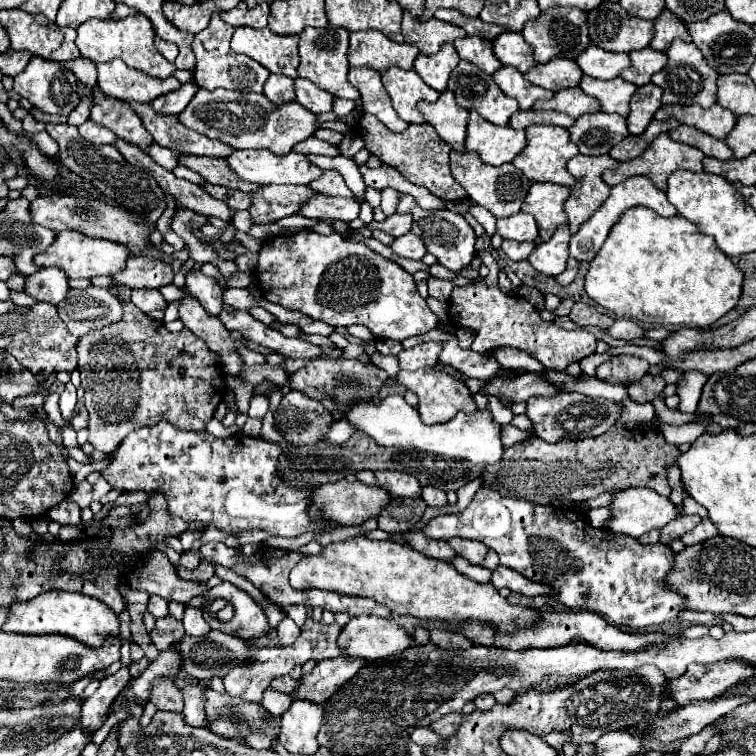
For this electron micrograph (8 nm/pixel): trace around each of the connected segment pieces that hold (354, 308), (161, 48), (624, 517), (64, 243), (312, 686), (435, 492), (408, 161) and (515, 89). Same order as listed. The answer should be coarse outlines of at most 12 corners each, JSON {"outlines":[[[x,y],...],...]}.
{"outlines":[[[340,234],[268,238],[268,302],[406,340],[438,318],[412,274]],[[154,38],[156,50],[174,62],[178,48],[172,42]],[[650,488],[620,490],[604,528],[638,538],[678,518]],[[74,230],[56,234],[36,254],[40,268],[68,278],[112,276],[130,252]],[[322,660],[292,698],[326,702],[368,662]],[[434,486],[422,488],[422,500],[430,508],[448,506],[446,492]],[[364,114],[364,148],[446,202],[466,198],[430,124],[390,132]],[[510,66],[494,74],[506,96],[530,110],[536,100],[550,100],[550,90],[530,84]]]}

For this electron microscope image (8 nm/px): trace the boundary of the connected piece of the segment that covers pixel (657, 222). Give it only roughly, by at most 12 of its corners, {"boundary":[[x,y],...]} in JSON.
{"boundary":[[620,216],[584,288],[618,318],[704,330],[742,270],[684,216]]}

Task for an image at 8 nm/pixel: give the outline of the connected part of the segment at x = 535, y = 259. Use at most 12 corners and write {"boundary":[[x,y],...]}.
{"boundary":[[570,230],[540,242],[528,262],[546,276],[566,270]]}

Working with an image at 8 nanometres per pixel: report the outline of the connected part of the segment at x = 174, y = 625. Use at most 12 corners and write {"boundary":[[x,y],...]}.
{"boundary":[[158,618],[152,644],[166,650],[184,636],[182,622]]}

